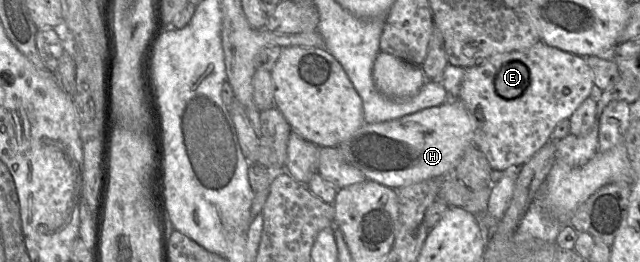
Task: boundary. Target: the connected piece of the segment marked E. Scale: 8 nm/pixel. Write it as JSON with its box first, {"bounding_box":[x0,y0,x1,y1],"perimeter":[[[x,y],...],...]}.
{"bounding_box":[458,41,595,173],"perimeter":[[[539,41],[527,50],[496,54],[483,61],[477,67],[467,68],[458,99],[464,104],[476,124],[474,144],[485,155],[493,171],[495,173],[503,173],[505,171],[517,171],[522,165],[524,165],[543,145],[551,139],[551,134],[555,126],[561,120],[569,119],[575,110],[582,104],[582,102],[595,93],[594,74],[587,63],[587,58],[561,51],[555,47],[547,45],[543,41]]]}

